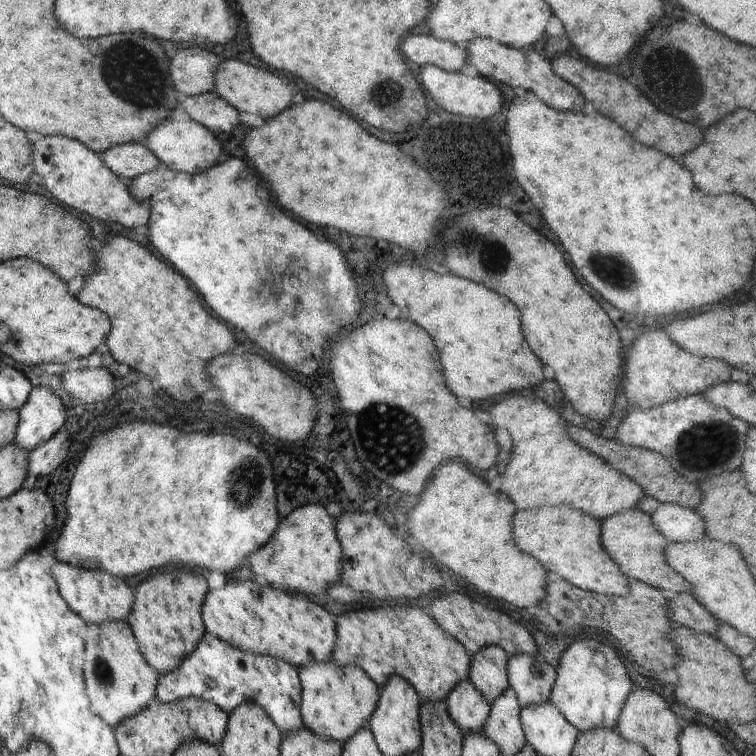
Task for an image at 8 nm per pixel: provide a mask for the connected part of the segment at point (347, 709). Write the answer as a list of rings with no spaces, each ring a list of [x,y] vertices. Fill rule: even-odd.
[[[312,662],[298,666],[301,684],[301,721],[316,736],[336,740],[342,745],[360,728],[365,728],[379,701],[379,688],[372,684],[364,670],[356,666],[338,666],[336,662]]]

